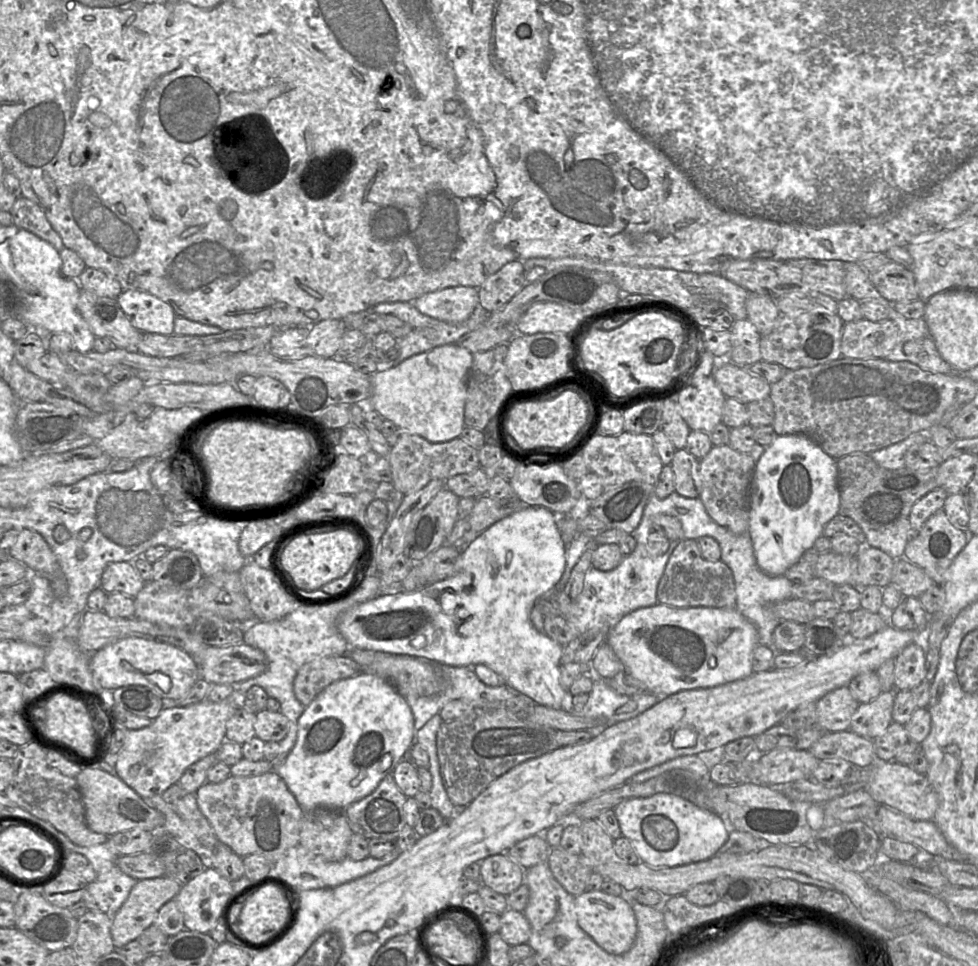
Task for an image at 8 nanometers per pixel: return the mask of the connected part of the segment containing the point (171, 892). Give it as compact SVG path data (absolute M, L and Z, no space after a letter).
M167 876L136 881L126 901L111 918L111 935L115 947L120 948L133 940L138 940L146 929L155 925L161 907L174 900L182 885Z

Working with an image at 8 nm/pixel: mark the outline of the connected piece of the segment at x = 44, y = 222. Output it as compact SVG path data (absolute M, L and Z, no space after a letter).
M16 197L10 211L15 226L36 235L61 251L64 247L61 237L52 228L45 211L31 200Z

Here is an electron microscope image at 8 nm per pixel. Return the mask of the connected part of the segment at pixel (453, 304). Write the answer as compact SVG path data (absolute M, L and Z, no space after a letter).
M456 286L427 293L413 302L422 314L448 323L467 320L479 304L475 287Z

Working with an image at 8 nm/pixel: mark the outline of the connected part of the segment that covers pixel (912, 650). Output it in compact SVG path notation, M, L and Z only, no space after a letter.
M926 641L912 643L894 658L894 689L912 690L926 677Z

